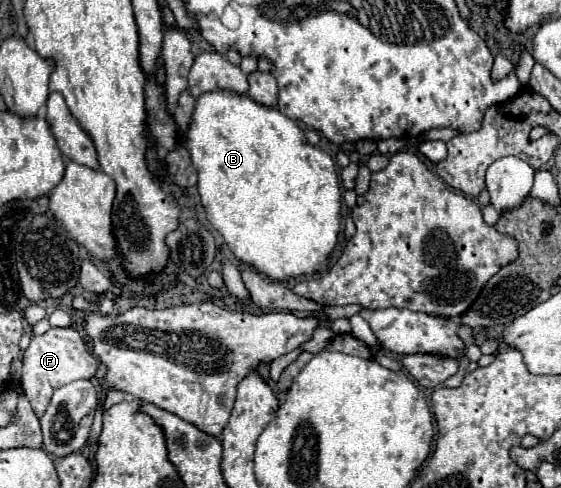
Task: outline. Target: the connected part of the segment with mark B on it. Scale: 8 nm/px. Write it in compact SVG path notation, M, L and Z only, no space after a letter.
M212 91L204 93L196 99L196 109L192 115L192 123L188 129L188 149L192 155L192 165L198 171L198 193L200 201L204 205L206 217L212 223L212 227L224 237L228 249L242 261L248 263L250 267L258 269L258 273L266 275L272 281L286 281L286 279L296 279L300 275L312 275L328 267L328 257L332 255L338 235L342 231L342 215L340 215L340 203L342 203L342 193L340 193L340 183L338 183L338 173L336 173L336 163L334 159L324 153L322 149L310 145L304 137L304 131L292 121L290 117L284 117L278 109L274 107L264 107L256 101L252 101L248 95L236 95L232 91Z

